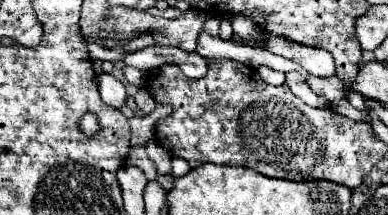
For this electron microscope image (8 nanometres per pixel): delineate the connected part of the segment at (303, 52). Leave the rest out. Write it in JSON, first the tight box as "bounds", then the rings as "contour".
{"bounds":[259,30,335,78],"contour":[[[263,30],[259,32],[259,38],[261,38],[261,46],[265,50],[301,64],[311,76],[327,78],[327,76],[335,74],[333,56],[329,52],[325,52],[325,50],[301,46],[301,44],[297,44],[293,40],[277,38],[277,34],[265,34]]]}

